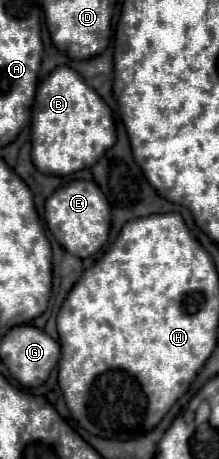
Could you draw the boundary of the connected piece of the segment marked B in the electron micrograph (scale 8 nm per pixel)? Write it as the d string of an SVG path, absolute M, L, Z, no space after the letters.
M57 67L37 89L33 107L31 159L41 173L71 175L91 167L117 141L109 105L85 85L81 75L71 67Z

